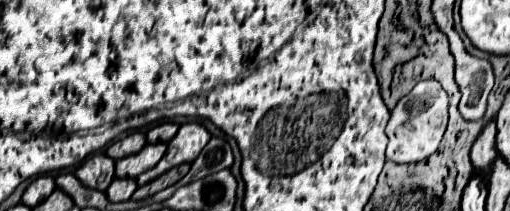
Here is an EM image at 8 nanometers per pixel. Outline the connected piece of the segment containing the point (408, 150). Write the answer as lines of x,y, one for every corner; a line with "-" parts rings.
424,80
418,82
410,94
406,94
396,108
392,110
390,122
386,126
386,136
388,136
388,148
386,148
386,158
396,162
396,164
410,164
410,162
420,162
434,154
438,150
438,144
444,136
448,124
448,94
436,80

